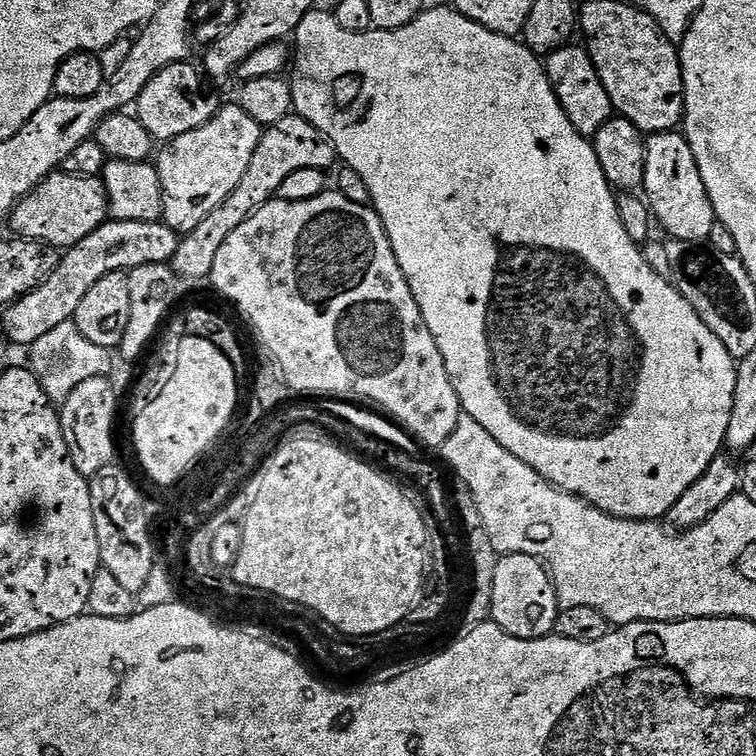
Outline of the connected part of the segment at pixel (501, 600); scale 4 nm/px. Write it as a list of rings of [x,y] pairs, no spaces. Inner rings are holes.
[[[504,554],[494,566],[494,590],[490,593],[491,623],[506,634],[523,640],[541,640],[556,631],[560,600],[542,561],[530,554]]]

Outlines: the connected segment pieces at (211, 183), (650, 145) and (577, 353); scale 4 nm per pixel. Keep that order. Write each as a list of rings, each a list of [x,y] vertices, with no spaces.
[[[232,102],[225,103],[214,114],[214,118],[198,126],[198,130],[190,130],[167,141],[161,147],[164,149],[161,150],[160,157],[158,152],[154,160],[162,186],[162,222],[178,234],[187,234],[194,230],[194,226],[198,226],[198,222],[203,222],[211,212],[218,210],[218,206],[222,206],[222,202],[230,198],[230,190],[234,190],[234,186],[242,182],[242,174],[246,174],[246,169],[250,167],[250,158],[254,158],[254,150],[258,150],[261,131],[262,125],[254,122],[254,118],[250,118],[250,114],[246,114],[239,103]]]
[[[683,131],[653,132],[646,140],[646,178],[642,189],[643,199],[649,208],[655,223],[668,231],[667,235],[674,240],[681,240],[687,244],[704,244],[716,225],[717,218],[714,206],[706,194],[706,186],[702,182],[702,174],[698,170],[698,162],[694,162],[694,150],[690,150],[688,139]]]
[[[455,7],[431,8],[421,12],[414,18],[414,22],[401,28],[395,28],[389,32],[373,30],[362,34],[350,34],[350,30],[342,30],[342,26],[338,26],[335,15],[331,11],[308,12],[306,18],[302,18],[302,22],[296,27],[294,33],[296,48],[294,44],[294,59],[290,64],[292,106],[295,115],[306,118],[306,122],[310,122],[310,126],[319,130],[334,146],[343,167],[354,170],[354,174],[359,174],[362,182],[366,182],[367,188],[370,189],[371,207],[375,208],[376,213],[380,216],[382,226],[390,238],[394,258],[398,258],[398,266],[418,302],[418,310],[422,310],[422,318],[426,322],[426,326],[430,326],[430,334],[434,334],[434,338],[438,342],[442,362],[446,362],[446,374],[450,374],[450,382],[460,399],[463,415],[474,418],[474,422],[478,422],[478,426],[482,426],[482,430],[489,432],[490,438],[494,438],[494,442],[498,442],[498,446],[510,450],[510,454],[514,454],[514,458],[522,458],[522,462],[526,462],[526,466],[530,466],[539,476],[550,481],[555,488],[561,488],[571,496],[576,496],[587,504],[593,504],[598,510],[623,520],[659,521],[661,518],[667,517],[668,511],[672,509],[674,502],[678,502],[678,498],[682,498],[683,492],[689,486],[694,486],[694,482],[698,482],[698,478],[702,478],[706,466],[710,466],[710,462],[714,462],[714,458],[721,455],[722,449],[725,447],[726,426],[730,426],[730,406],[734,406],[737,361],[733,360],[732,355],[726,350],[726,346],[722,346],[722,342],[718,342],[714,330],[710,330],[710,326],[706,326],[706,322],[702,322],[702,318],[698,318],[694,306],[690,306],[690,302],[686,302],[686,298],[682,298],[682,294],[672,284],[671,279],[664,274],[659,276],[652,269],[651,262],[640,253],[643,252],[641,245],[634,243],[630,234],[626,234],[626,230],[622,226],[622,218],[618,218],[617,193],[606,182],[606,174],[602,174],[602,166],[598,166],[598,154],[594,154],[591,139],[578,134],[578,130],[574,130],[570,118],[566,118],[566,110],[562,110],[562,106],[550,86],[548,69],[542,63],[541,57],[534,55],[528,45],[519,39],[494,34],[490,30],[486,30],[486,26],[468,20],[461,12],[456,11]]]

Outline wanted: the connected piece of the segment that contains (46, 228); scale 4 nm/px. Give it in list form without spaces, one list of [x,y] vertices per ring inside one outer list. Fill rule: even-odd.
[[[63,170],[51,172],[38,187],[18,201],[10,217],[11,235],[54,246],[57,250],[72,248],[82,238],[94,234],[108,215],[108,195],[100,176],[75,176]]]

